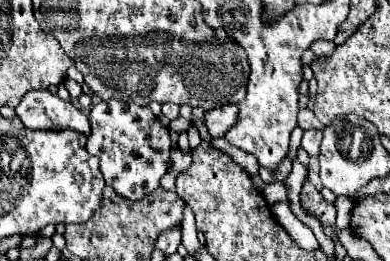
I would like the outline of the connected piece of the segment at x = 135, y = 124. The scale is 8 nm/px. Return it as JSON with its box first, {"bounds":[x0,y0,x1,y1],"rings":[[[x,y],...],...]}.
{"bounds":[88,100,172,200],"rings":[[[108,100],[98,102],[90,110],[92,134],[88,136],[88,152],[100,158],[100,172],[106,184],[130,200],[144,198],[160,186],[160,178],[166,174],[172,142],[168,128],[152,114],[148,106],[138,106],[134,102]]]}

